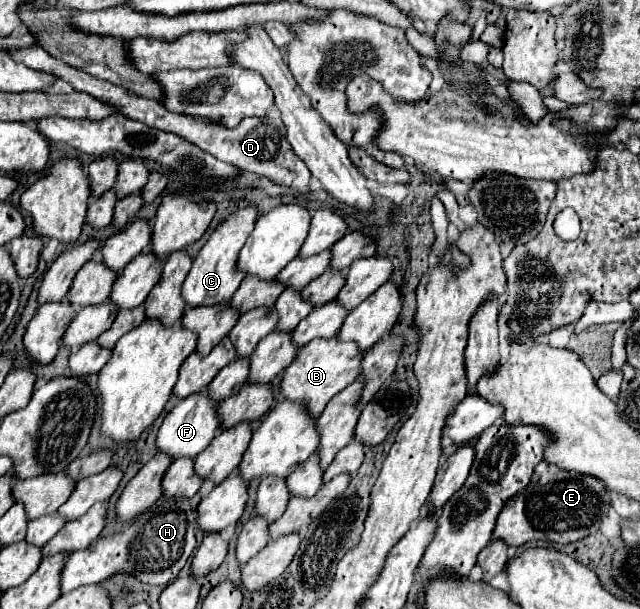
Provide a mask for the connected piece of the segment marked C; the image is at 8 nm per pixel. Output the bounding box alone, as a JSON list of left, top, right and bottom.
[181,208,257,306]

